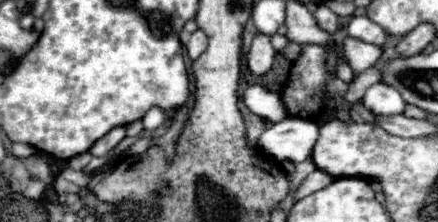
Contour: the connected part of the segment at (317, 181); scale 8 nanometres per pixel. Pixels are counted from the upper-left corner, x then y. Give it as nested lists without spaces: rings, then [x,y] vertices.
[[[314,171],[314,173],[310,173],[310,175],[298,185],[298,189],[294,191],[294,201],[300,201],[300,199],[308,197],[310,193],[324,189],[324,187],[328,187],[330,183],[332,183],[332,177],[330,177],[328,173],[324,173],[324,171]]]

